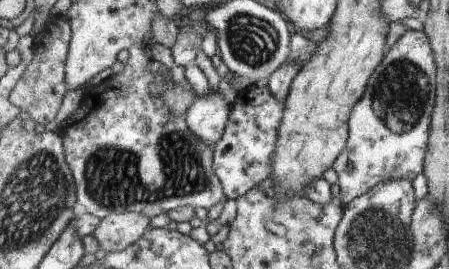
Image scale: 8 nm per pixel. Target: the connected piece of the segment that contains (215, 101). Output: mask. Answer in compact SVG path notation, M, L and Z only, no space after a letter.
M212 88L209 96L199 96L193 89L195 100L186 112L187 122L195 136L213 147L222 141L232 111L232 103L225 100L218 90Z

